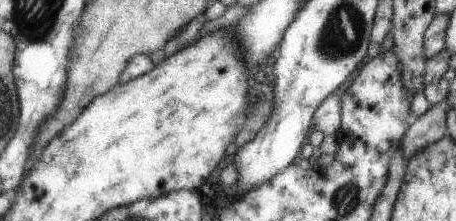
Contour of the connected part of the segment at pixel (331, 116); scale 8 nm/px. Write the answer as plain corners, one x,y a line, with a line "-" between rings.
345,82
320,102
312,116
312,128
325,136
337,135
340,130
341,96
349,85

